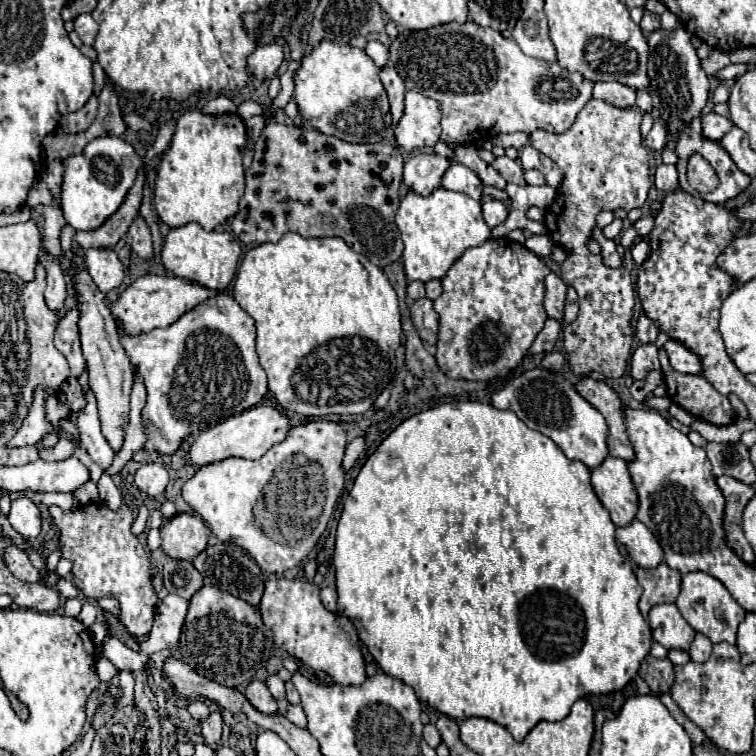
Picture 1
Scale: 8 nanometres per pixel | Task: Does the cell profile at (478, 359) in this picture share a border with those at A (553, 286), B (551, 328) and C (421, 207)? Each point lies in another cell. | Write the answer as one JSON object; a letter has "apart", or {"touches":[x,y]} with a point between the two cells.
{"A":{"touches":[544,294]},"B":{"touches":[537,335]},"C":{"touches":[462,254]}}

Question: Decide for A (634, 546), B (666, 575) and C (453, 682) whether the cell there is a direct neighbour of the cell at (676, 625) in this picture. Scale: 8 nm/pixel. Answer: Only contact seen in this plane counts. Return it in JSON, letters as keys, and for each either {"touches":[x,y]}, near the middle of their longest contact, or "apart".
{"A":"apart","B":{"touches":[656,604]},"C":{"touches":[650,628]}}

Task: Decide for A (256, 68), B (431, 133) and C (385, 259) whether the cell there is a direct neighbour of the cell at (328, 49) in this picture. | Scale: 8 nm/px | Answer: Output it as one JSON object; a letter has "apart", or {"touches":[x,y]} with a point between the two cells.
{"A":"apart","B":{"touches":[392,135]},"C":{"touches":[347,141]}}

